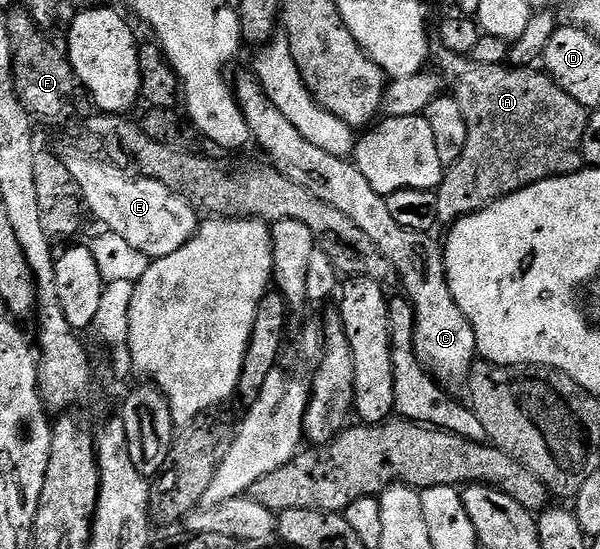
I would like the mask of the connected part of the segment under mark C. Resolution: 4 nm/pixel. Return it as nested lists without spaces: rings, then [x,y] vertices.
[[[252,73],[238,76],[235,93],[249,125],[252,141],[257,141],[274,158],[272,161],[276,169],[303,184],[303,188],[307,188],[319,200],[345,214],[350,223],[358,226],[370,238],[368,241],[378,246],[383,256],[393,263],[396,277],[405,281],[405,290],[413,301],[413,314],[417,317],[416,353],[443,377],[468,379],[475,366],[473,358],[478,357],[477,337],[465,314],[464,305],[458,302],[449,287],[442,243],[436,242],[432,233],[403,228],[403,224],[399,224],[399,220],[395,220],[395,216],[391,216],[387,210],[385,198],[375,192],[371,184],[367,184],[357,165],[308,142],[299,128],[295,128],[295,124],[291,124],[291,120],[287,120],[287,116],[271,102]]]

